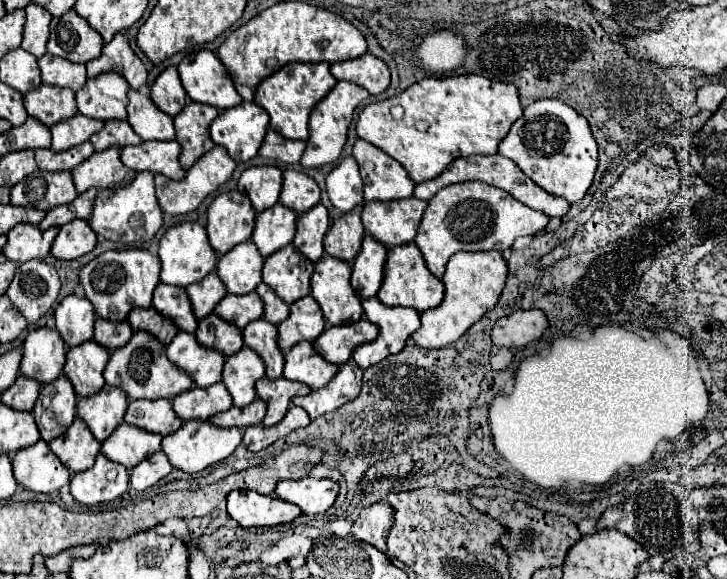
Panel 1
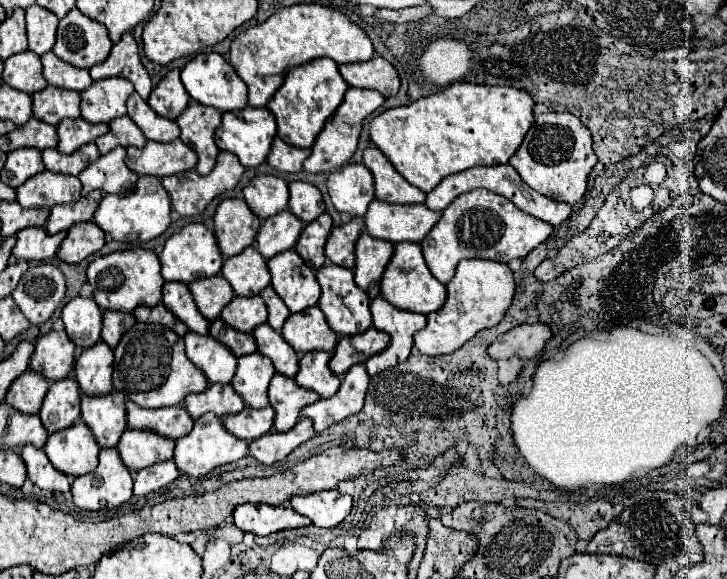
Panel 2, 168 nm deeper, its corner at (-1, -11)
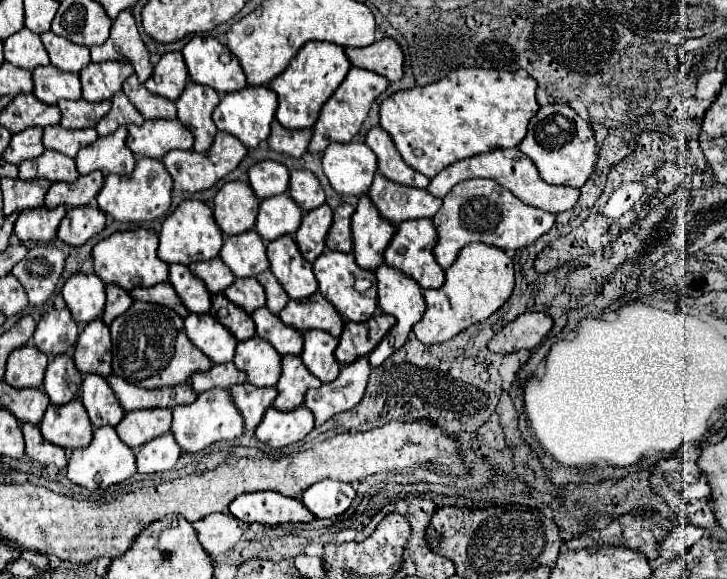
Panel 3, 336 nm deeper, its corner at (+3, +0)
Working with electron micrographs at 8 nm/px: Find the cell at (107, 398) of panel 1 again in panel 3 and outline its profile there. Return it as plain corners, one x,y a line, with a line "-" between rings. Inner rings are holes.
95,373
85,375
81,385
81,401
89,413
93,427
115,427
123,419
125,411
119,399
113,397
113,389
103,377
97,377

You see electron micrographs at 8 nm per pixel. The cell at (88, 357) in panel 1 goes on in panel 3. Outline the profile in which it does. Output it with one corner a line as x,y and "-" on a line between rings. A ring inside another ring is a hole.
101,319
87,323
87,327
77,339
73,359
83,375
87,373
97,373
101,377
111,375
111,359
113,359
111,335
109,327

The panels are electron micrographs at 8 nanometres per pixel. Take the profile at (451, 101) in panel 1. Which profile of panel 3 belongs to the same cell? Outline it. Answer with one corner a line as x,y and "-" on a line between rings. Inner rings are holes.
453,69
441,81
429,83
425,87
413,87
397,91
381,103
381,127
391,135
403,161
425,177
433,179
439,171
453,165
459,159
467,159
493,149
519,147
521,139
527,135
529,121
537,115
539,105
535,99
537,81
523,69
501,71
501,69

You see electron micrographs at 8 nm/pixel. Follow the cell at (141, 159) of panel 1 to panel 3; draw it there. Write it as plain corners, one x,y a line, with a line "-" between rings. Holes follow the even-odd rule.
153,119
143,125
129,125
127,147
135,157
161,159
171,149
191,149
193,133
179,119

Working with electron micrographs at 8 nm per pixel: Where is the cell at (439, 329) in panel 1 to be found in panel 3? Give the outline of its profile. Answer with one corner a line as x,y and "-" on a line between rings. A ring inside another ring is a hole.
469,243
457,257
457,261
445,271
445,283
439,289
423,291
427,311
419,323
413,325
413,333
417,329
417,339
425,345
443,343
457,333
465,331
473,323
479,323
491,317
511,295
513,291
513,261
499,247
487,243

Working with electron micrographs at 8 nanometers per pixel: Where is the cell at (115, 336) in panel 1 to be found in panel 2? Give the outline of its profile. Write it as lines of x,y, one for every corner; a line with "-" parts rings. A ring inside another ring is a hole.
103,312
103,330
101,330
101,340
109,346
115,348
121,340
121,336
135,324
133,314
125,316
123,312

